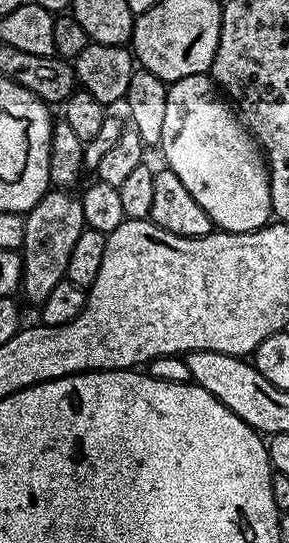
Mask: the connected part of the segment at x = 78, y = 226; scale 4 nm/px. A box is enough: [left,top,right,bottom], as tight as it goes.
[20,190,86,306]

